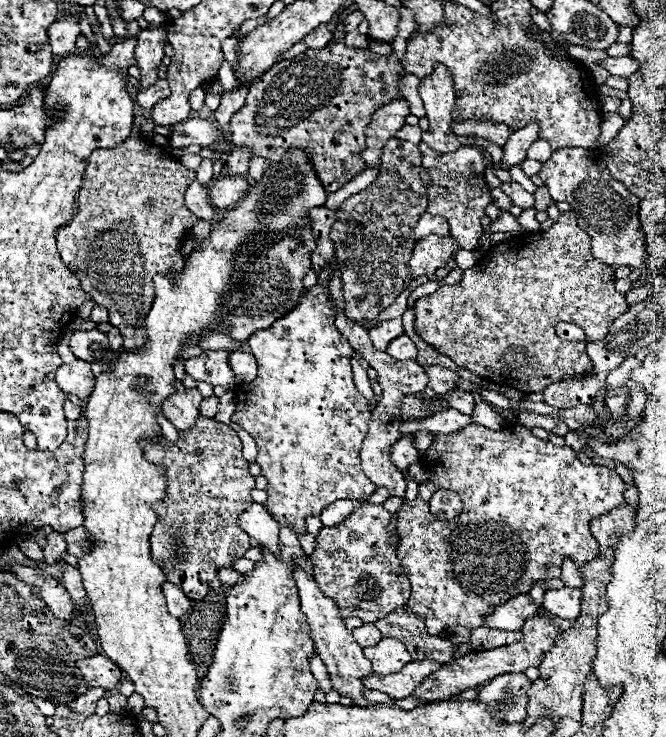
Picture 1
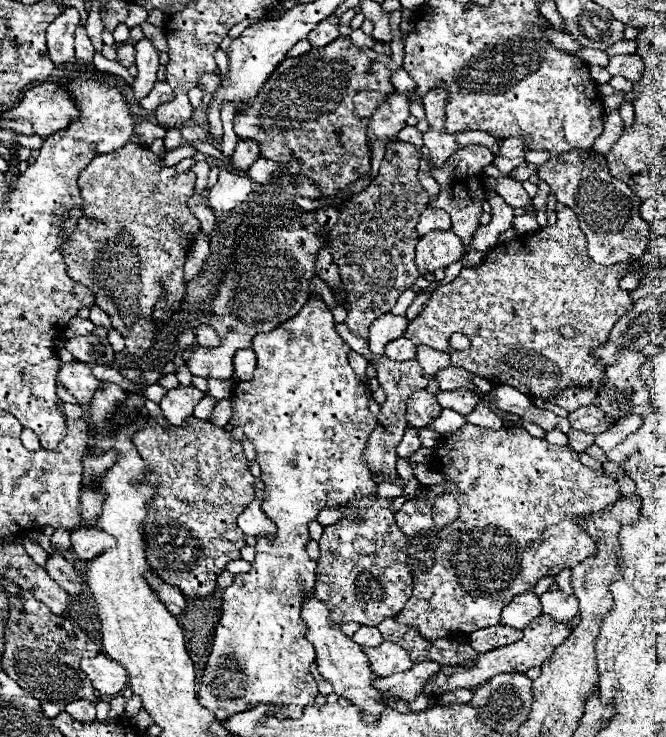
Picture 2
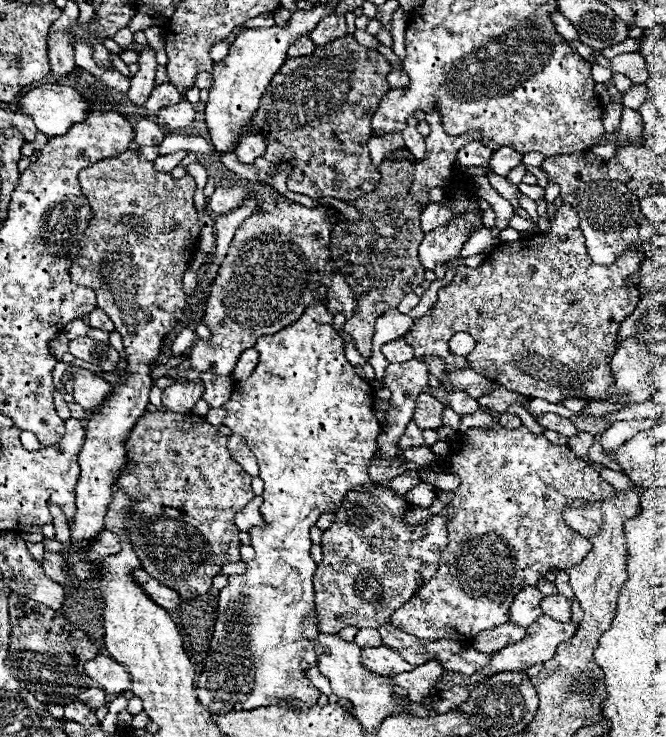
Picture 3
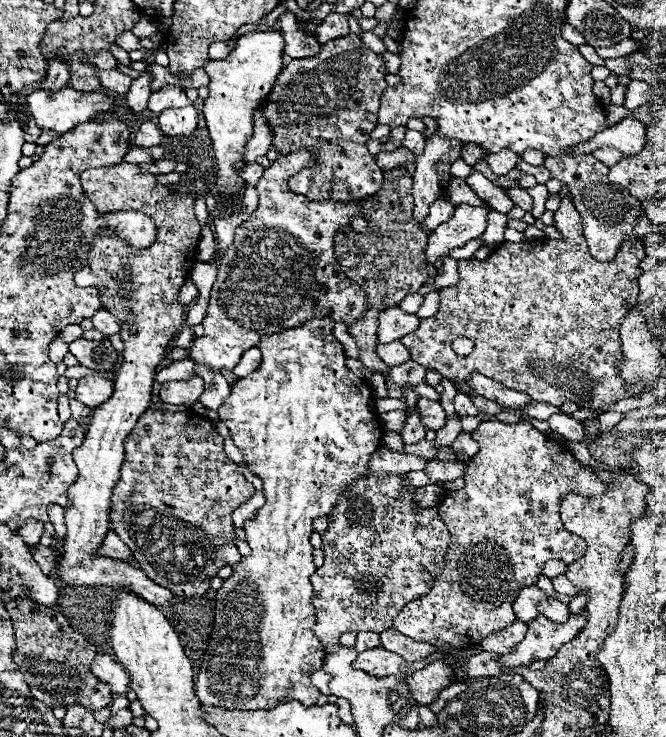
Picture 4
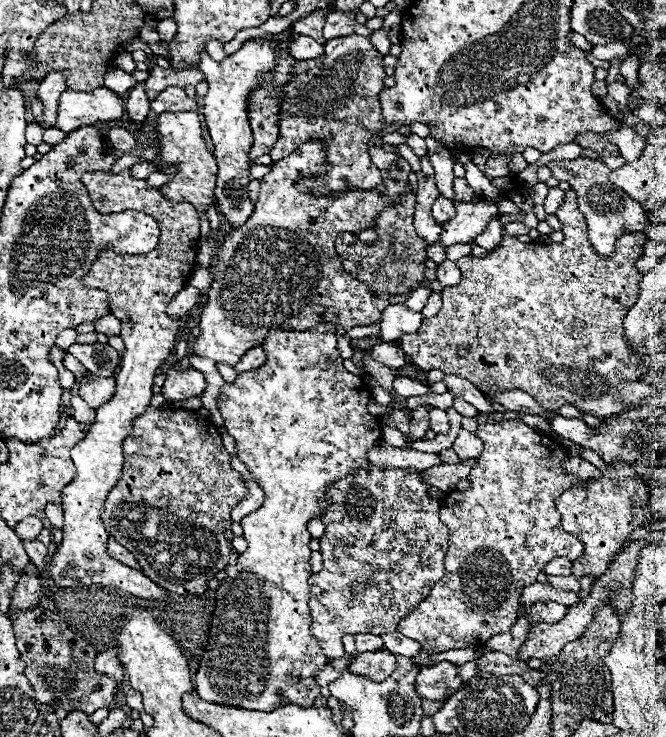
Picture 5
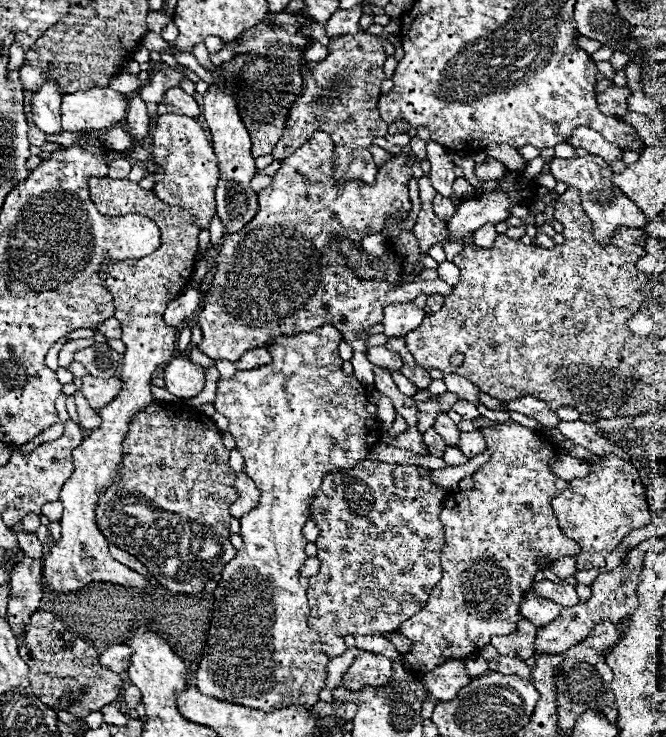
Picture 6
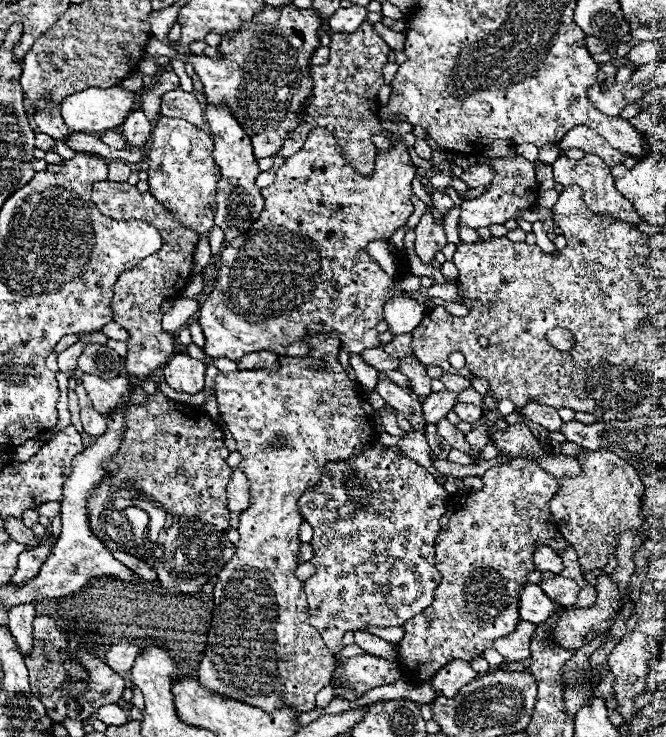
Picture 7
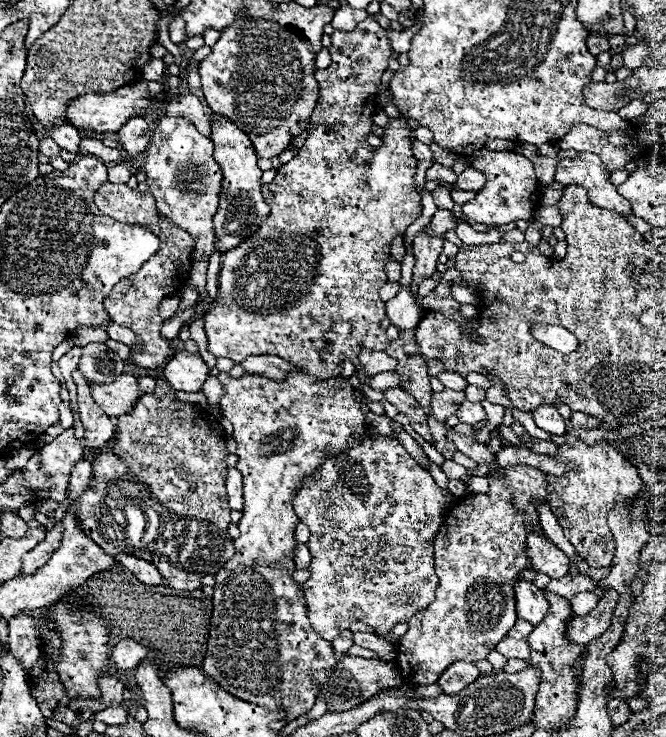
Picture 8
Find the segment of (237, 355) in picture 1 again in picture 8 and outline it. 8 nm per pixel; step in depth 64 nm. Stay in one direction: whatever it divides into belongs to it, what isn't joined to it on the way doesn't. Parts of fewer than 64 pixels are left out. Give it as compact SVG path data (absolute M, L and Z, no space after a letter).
M262 354L262 356L254 356L254 358L246 358L246 362L242 362L244 370L248 374L258 374L258 376L266 376L270 380L278 380L282 382L286 378L286 374L290 370L294 370L294 366L278 356L270 356L270 354Z

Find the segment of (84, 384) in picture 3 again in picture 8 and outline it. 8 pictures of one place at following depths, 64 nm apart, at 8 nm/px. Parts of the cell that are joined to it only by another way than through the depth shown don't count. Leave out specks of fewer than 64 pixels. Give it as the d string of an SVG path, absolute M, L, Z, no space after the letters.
M132 374L118 376L112 384L90 386L96 404L110 416L118 418L132 412L132 406L140 398L140 386Z

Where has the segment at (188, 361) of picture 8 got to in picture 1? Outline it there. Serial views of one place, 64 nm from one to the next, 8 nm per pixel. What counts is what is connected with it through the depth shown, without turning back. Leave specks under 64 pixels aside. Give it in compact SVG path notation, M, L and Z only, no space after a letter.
M188 388L176 394L170 394L166 402L162 404L164 416L178 428L178 430L188 430L194 426L194 420L198 418L198 406L202 402L202 394L196 388Z

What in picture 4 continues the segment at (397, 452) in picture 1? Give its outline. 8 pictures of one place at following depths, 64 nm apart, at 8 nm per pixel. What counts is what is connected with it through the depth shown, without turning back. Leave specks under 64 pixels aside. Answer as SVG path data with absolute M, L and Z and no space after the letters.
M414 410L414 412L408 416L406 426L404 426L404 430L402 430L400 434L402 434L404 444L416 444L418 440L424 438L424 434L426 434L426 426L422 426L420 412L418 412L418 410Z

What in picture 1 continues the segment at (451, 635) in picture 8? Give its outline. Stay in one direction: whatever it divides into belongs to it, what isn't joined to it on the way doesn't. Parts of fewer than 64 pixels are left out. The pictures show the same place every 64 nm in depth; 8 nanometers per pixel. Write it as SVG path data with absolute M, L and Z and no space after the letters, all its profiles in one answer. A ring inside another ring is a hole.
M472 422L472 424L468 424L466 428L462 428L458 432L438 434L436 442L428 448L424 460L428 462L428 468L432 472L432 480L420 484L418 498L416 500L406 500L404 506L398 510L398 528L396 530L398 530L398 536L400 536L398 558L400 558L402 566L404 566L404 572L410 578L410 584L412 584L412 596L406 602L406 610L416 614L416 616L420 616L424 620L426 632L430 636L440 636L446 628L454 628L454 626L464 626L468 630L484 626L484 616L490 614L496 606L508 602L510 598L516 598L518 594L526 594L538 580L558 578L562 562L566 558L572 560L576 566L584 566L590 558L594 558L598 554L598 542L594 540L594 536L590 534L590 528L588 528L590 520L596 518L596 516L606 514L608 510L612 510L612 508L616 508L616 506L620 506L624 502L624 496L622 496L624 494L624 482L622 482L622 478L614 470L608 470L604 466L584 466L584 464L580 464L580 460L576 458L576 452L572 448L568 448L568 446L554 446L554 444L550 444L546 440L540 440L540 438L536 438L524 426L512 426L512 428L494 432L494 430L488 430L488 428ZM440 488L454 490L462 498L462 504L464 504L462 512L454 520L450 520L450 522L438 522L428 512L428 502L430 502L432 494L438 492Z

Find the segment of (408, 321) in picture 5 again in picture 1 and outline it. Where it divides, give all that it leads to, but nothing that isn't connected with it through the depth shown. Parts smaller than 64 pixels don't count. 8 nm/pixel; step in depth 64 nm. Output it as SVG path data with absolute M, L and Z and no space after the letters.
M392 318L392 320L380 320L374 328L368 330L370 334L370 340L374 344L376 350L384 352L386 346L398 338L400 334L404 334L404 324L402 324L402 318Z

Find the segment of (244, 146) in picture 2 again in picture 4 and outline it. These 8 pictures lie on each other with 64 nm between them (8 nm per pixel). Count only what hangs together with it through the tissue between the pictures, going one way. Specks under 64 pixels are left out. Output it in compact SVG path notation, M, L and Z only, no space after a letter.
M266 98L260 102L256 114L254 114L254 136L250 138L250 142L246 144L246 152L244 152L244 158L252 164L256 162L258 156L266 156L266 152L270 150L272 146L272 140L274 140L274 132L268 124L268 120L264 118L262 114L262 108L266 106Z

